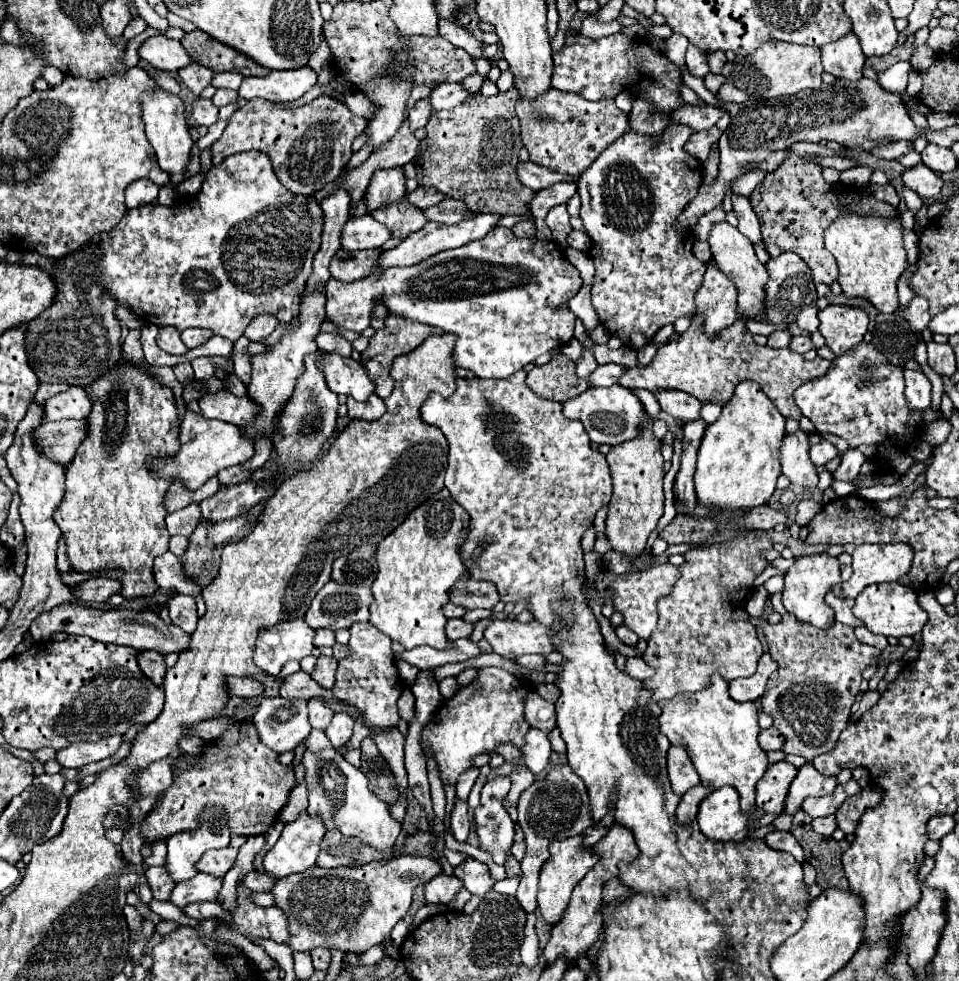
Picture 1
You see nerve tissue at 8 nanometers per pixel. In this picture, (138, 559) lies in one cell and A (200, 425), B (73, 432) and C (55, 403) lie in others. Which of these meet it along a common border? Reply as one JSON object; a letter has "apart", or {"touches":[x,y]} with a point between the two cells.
{"A":{"touches":[163,453]},"B":{"touches":[79,444]},"C":{"touches":[90,400]}}

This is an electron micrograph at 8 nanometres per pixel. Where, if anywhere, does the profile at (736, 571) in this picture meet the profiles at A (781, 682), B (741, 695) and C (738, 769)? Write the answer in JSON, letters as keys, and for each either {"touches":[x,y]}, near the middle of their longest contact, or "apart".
{"A":{"touches":[751,622]},"B":{"touches":[753,672]},"C":{"touches":[699,690]}}

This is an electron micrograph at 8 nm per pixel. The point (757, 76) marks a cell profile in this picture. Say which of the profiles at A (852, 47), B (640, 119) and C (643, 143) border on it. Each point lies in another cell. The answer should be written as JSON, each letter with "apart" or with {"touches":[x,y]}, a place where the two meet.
{"A":{"touches":[821,59]},"B":"apart","C":"apart"}

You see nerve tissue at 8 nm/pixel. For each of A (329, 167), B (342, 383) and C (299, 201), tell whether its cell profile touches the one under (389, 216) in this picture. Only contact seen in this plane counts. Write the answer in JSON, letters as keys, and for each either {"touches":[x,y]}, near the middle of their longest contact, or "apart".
{"A":"apart","B":"apart","C":"apart"}

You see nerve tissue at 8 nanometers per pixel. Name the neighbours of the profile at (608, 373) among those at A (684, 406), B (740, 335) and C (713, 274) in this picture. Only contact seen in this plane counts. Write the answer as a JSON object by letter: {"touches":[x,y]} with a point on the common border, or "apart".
{"A":"apart","B":{"touches":[621,376]},"C":"apart"}

